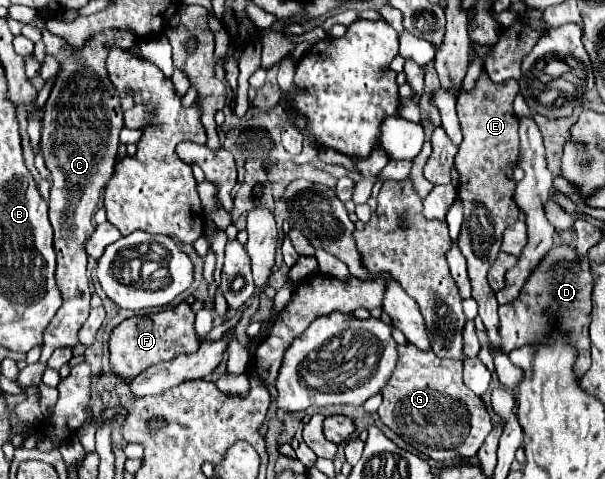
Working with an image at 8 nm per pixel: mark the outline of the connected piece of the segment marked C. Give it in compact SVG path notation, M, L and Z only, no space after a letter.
M48 29L42 31L42 39L46 43L46 53L54 55L62 63L62 71L54 81L52 93L44 105L42 113L42 141L40 141L40 151L44 155L46 167L52 173L52 189L50 189L50 223L54 227L54 249L58 255L58 265L56 265L56 285L62 295L62 307L50 321L50 325L44 331L44 345L42 345L42 361L46 361L54 349L66 347L66 345L78 345L78 331L88 319L90 313L90 289L88 289L88 271L86 271L86 251L84 245L94 233L92 227L92 213L96 211L96 205L100 201L100 191L108 183L108 179L114 173L116 165L116 155L118 155L118 135L120 129L124 127L124 113L120 107L120 97L114 91L110 79L106 77L106 57L110 49L114 47L126 47L130 49L136 39L130 35L130 31L102 31L102 35L94 35L90 43L86 43L80 51L72 51L72 47L52 35Z

